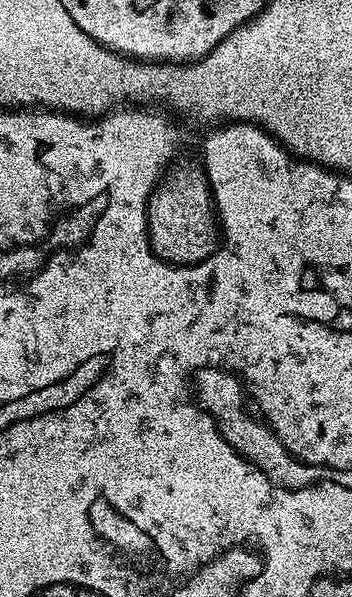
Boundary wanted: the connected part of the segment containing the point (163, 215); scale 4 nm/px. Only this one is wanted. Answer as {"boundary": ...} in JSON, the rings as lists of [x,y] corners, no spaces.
{"boundary":[[[200,166],[170,169],[147,201],[147,235],[151,250],[163,262],[191,266],[204,262],[219,247],[219,225],[214,194],[206,171]]]}

